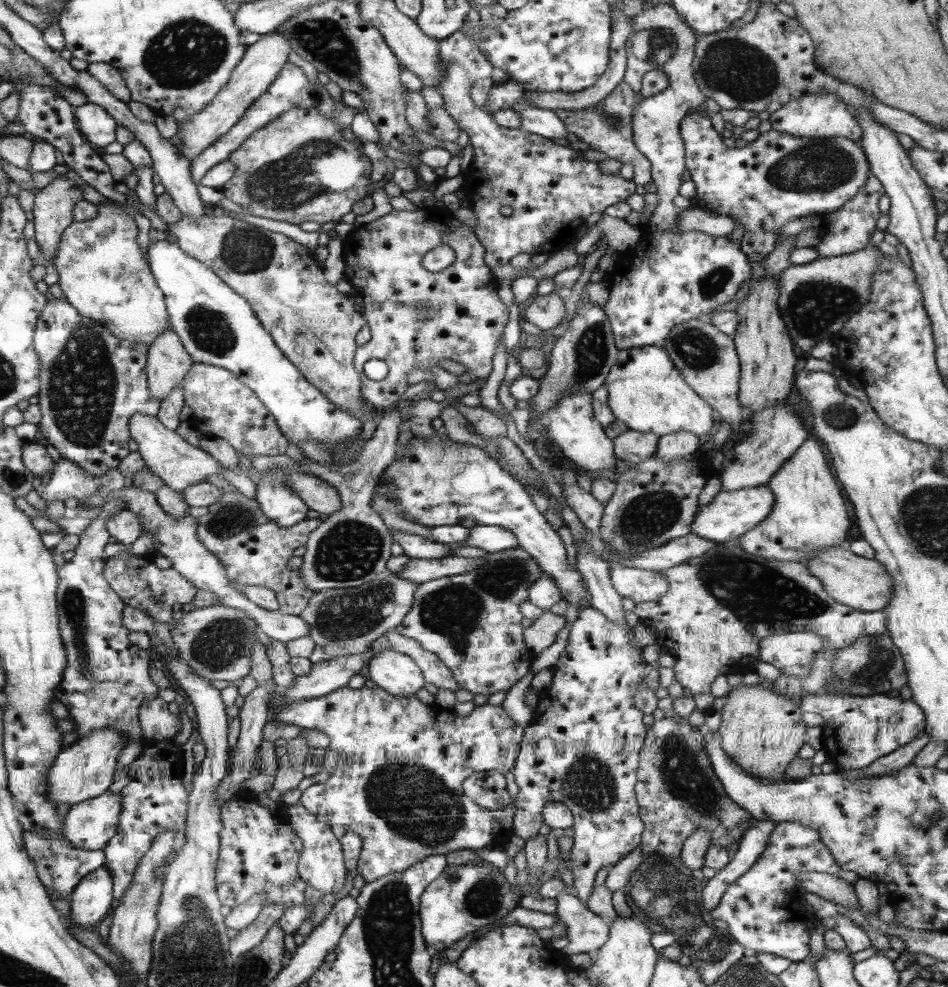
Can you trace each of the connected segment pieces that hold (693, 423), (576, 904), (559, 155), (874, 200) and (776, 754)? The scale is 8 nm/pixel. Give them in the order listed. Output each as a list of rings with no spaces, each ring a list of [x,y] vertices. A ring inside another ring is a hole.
[[[660,345],[619,349],[616,362],[606,375],[603,385],[609,390],[609,407],[614,417],[626,425],[628,430],[640,433],[652,432],[658,436],[684,431],[699,437],[710,433],[714,428],[714,409],[694,392],[675,367],[670,355]]]
[[[562,892],[562,894],[555,899],[556,906],[558,907],[555,916],[568,927],[569,944],[562,949],[562,951],[566,952],[566,956],[571,956],[579,952],[591,953],[592,951],[597,951],[608,941],[610,923],[590,912],[585,904],[582,904],[582,902],[578,900],[578,897],[572,896],[572,894],[568,894],[568,892]]]
[[[462,29],[451,34],[448,39],[438,41],[437,54],[442,73],[446,80],[440,84],[439,93],[444,99],[443,107],[468,133],[469,141],[474,146],[474,156],[470,168],[464,173],[461,189],[471,202],[471,210],[478,220],[474,232],[486,247],[485,259],[490,268],[508,264],[517,254],[548,254],[566,249],[575,238],[580,237],[580,226],[594,213],[605,213],[608,206],[625,201],[636,193],[633,180],[620,177],[619,172],[604,173],[599,162],[584,159],[582,151],[555,144],[552,139],[528,132],[520,128],[502,128],[490,112],[476,106],[470,89],[478,79],[492,78],[494,66],[482,54],[475,40]],[[510,206],[512,216],[502,216],[500,208]]]
[[[868,171],[865,185],[847,202],[844,203],[836,212],[830,212],[823,216],[828,225],[828,233],[821,237],[816,248],[819,257],[842,256],[852,254],[862,250],[869,245],[870,238],[878,218],[882,215],[878,209],[878,200],[885,194],[883,184]]]
[[[743,684],[740,688],[732,688],[726,696],[717,731],[722,748],[750,776],[770,782],[785,780],[785,768],[797,757],[805,743],[806,725],[802,714],[799,705],[792,703],[791,696],[778,695],[771,687]]]

